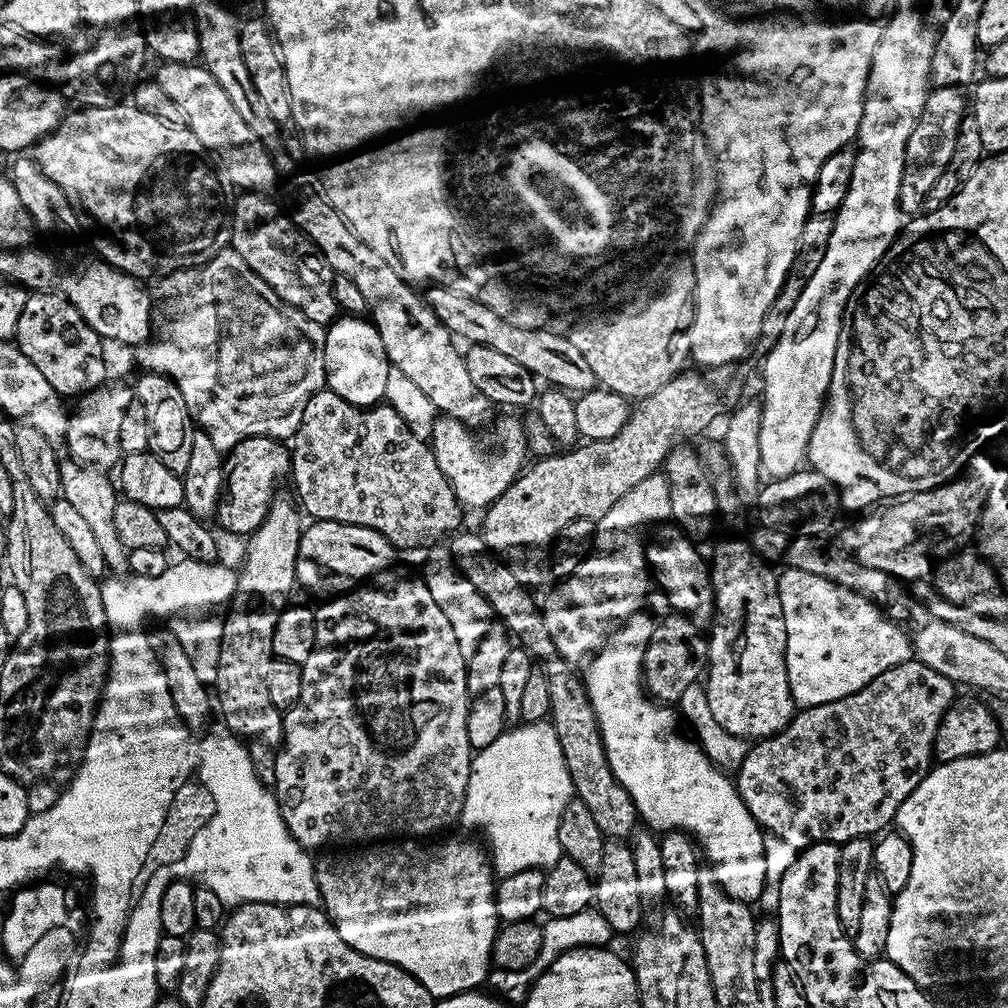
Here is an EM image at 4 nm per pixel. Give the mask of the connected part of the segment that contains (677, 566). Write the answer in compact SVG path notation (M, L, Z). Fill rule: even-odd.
M661 523L653 532L656 533L653 534L652 541L647 541L644 558L655 587L657 584L664 591L664 596L672 607L669 609L673 613L688 616L701 626L711 625L714 609L709 561L704 561L699 550L692 545L695 544L693 537L675 523Z

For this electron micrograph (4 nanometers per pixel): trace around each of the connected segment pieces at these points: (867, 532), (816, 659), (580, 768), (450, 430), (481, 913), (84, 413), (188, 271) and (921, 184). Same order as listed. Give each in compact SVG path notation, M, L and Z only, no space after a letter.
M988 454L970 457L964 471L947 484L893 499L853 519L856 521L844 532L843 551L858 562L874 566L874 570L882 570L901 582L916 582L927 577L934 567L931 556L943 558L955 553L963 545L960 543L971 532L973 535L977 531L984 496L998 467L995 459L992 461L984 455Z
M785 567L783 571L784 573L781 571L778 576L778 598L782 602L782 614L786 618L784 657L790 694L797 706L813 708L819 704L834 702L838 698L846 698L846 694L854 694L862 690L866 682L878 678L882 670L890 670L890 666L898 666L909 659L909 635L907 638L903 630L896 625L899 623L885 615L871 600L854 594L854 590L846 590L846 586L838 586L806 570Z
M555 658L542 664L542 671L548 675L550 686L550 721L558 734L558 743L565 758L566 770L573 783L575 799L580 800L590 809L598 830L605 838L628 838L634 831L638 813L630 794L614 778L606 750L602 742L600 727L592 710L587 695L582 691L581 679L572 673L573 665L563 658Z
M504 414L496 424L496 450L487 452L482 445L476 441L476 436L471 427L463 424L461 420L456 420L452 416L441 415L433 423L433 432L430 439L432 453L454 494L459 498L461 505L465 509L480 508L487 509L501 496L507 488L515 482L525 467L526 459L529 455L526 434L523 423L519 419L515 420L515 415Z
M412 838L403 842L376 842L371 846L361 847L359 850L352 850L347 856L347 851L340 850L337 856L324 856L321 860L315 861L316 881L322 901L323 911L328 913L328 919L338 930L342 942L346 942L354 950L358 950L364 956L385 960L396 964L402 970L406 970L433 998L456 996L460 992L470 992L479 989L488 979L490 965L492 964L492 947L494 938L498 931L498 917L496 915L496 884L494 883L493 866L490 863L490 856L483 848L479 848L472 840L448 840L445 844L428 844L425 848L419 848L417 841Z
M105 382L92 392L86 392L75 401L76 409L71 409L68 418L68 434L66 437L66 449L73 461L85 466L95 466L100 470L108 470L108 467L119 465L122 459L118 438L122 434L122 417L130 402L134 399L131 387L124 384L112 384Z
M230 246L223 248L214 258L210 258L210 262L197 268L183 268L177 272L171 272L157 284L160 285L157 286L156 292L154 288L154 335L148 343L141 344L135 349L136 360L141 364L141 369L144 372L159 372L176 383L178 390L182 390L182 399L186 401L186 410L190 410L193 421L198 422L202 431L210 436L214 446L223 454L231 452L234 446L238 446L238 442L246 438L265 436L283 441L291 438L296 432L298 413L306 410L306 402L310 402L312 395L321 391L326 384L324 378L326 370L325 325L306 318L306 314L302 314L297 308L288 308L286 311L285 305L278 298L278 294L274 294L272 287L262 282L262 278L258 278L258 274L254 274L254 270L246 266L242 254L238 254Z
M933 87L926 98L926 106L922 106L922 118L918 118L918 126L910 133L910 142L906 142L906 158L902 166L902 186L898 186L898 202L901 213L916 214L926 202L926 194L930 194L934 182L938 182L942 170L950 166L950 158L954 155L954 145L958 142L958 126L964 121L964 96L959 87Z

